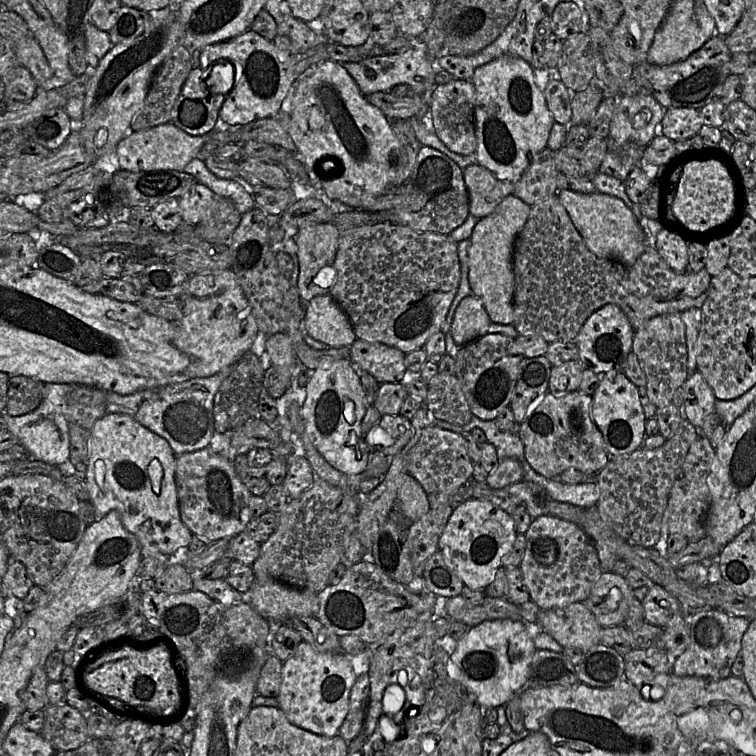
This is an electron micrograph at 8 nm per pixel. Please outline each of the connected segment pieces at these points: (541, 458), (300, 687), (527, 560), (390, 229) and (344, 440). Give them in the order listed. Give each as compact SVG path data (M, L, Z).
M573 391L566 394L547 392L531 408L520 424L519 437L530 466L548 479L557 479L566 469L575 468L593 477L611 458L602 434L591 416L592 396Z
M302 641L283 662L278 707L292 724L317 735L336 736L348 713L350 692L356 680L349 656L343 652L319 652Z
M542 515L532 520L525 538L520 569L530 600L541 610L584 602L603 571L593 540L582 527L552 515Z
M380 222L374 225L366 225L344 230L340 234L338 248L334 260L336 280L330 289L329 295L338 303L349 318L354 333L359 340L369 343L381 343L399 349L404 354L424 347L426 341L441 330L446 319L452 301L457 293L460 281L460 263L458 258L458 243L449 235L430 232L418 232L407 226L391 222Z
M349 358L328 361L314 369L306 386L306 398L301 408L306 433L322 457L347 476L362 473L368 463L368 447L361 430L367 408L358 368Z

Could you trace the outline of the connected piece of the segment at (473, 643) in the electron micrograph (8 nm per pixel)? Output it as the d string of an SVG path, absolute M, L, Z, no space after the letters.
M498 619L470 627L449 656L448 673L485 708L505 706L527 686L536 648L531 628L522 619Z

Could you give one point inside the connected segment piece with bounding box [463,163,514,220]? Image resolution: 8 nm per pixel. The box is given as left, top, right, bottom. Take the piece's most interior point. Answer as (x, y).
(485, 191)

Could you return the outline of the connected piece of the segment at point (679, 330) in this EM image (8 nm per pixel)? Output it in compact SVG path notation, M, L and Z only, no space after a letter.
M667 313L645 321L634 333L632 352L646 375L646 397L657 408L672 403L673 395L689 376L686 329L680 313Z

